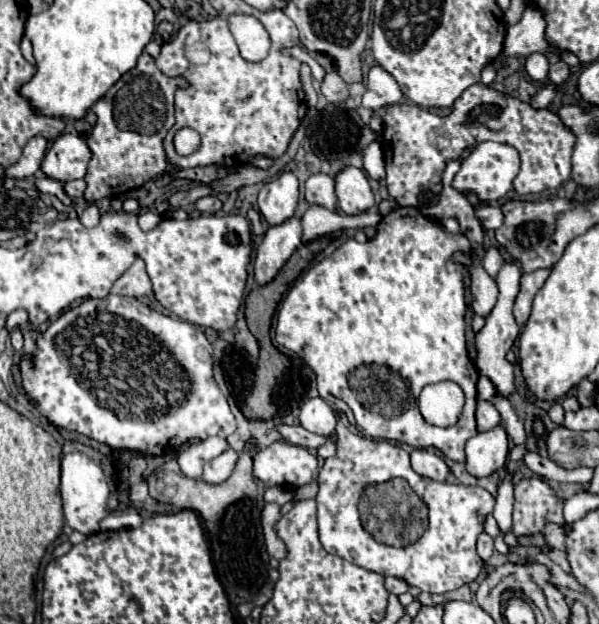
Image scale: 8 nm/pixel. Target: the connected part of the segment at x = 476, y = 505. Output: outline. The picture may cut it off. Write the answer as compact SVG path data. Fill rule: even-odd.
M341 421L337 423L337 455L325 459L325 465L319 471L319 493L317 493L317 511L319 511L319 539L327 553L343 557L367 571L379 573L383 577L393 575L409 585L419 587L429 593L447 593L459 589L465 583L477 579L483 569L483 559L475 551L477 535L483 531L485 517L493 513L495 497L479 485L451 485L441 483L441 491L427 491L429 481L415 471L401 471L401 445L389 441L371 441L365 437L353 435ZM409 475L409 485L427 505L429 523L425 535L411 543L409 547L389 547L379 543L365 531L361 523L358 506L365 487L375 483L387 483L389 479Z

